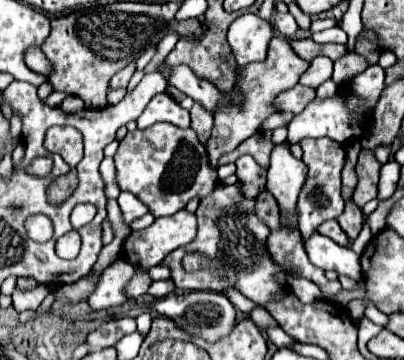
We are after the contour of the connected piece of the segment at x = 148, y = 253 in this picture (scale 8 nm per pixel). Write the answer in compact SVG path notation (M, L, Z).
M182 209L182 211L178 211L178 213L170 215L170 217L158 217L148 229L132 231L130 237L128 237L128 239L124 241L124 245L122 245L122 257L124 257L128 263L132 263L134 269L136 269L134 279L132 279L132 281L128 283L128 287L126 287L126 293L128 293L132 299L142 297L142 295L146 293L146 289L150 287L150 283L152 283L152 279L148 277L146 271L148 271L150 267L158 265L158 263L160 263L170 251L174 251L176 247L180 247L180 245L184 245L184 243L190 243L190 239L194 239L194 235L196 235L196 215L190 213L190 211L186 211L186 209Z

